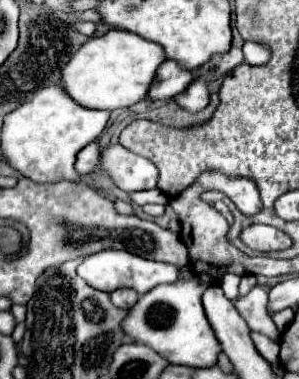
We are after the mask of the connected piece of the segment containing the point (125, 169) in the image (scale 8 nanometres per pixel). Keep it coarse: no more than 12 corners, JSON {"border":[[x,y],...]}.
{"border":[[121,144],[101,164],[125,192],[157,188],[157,166]]}

